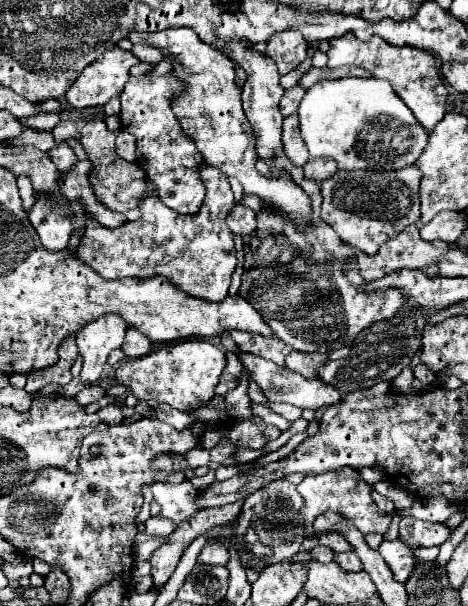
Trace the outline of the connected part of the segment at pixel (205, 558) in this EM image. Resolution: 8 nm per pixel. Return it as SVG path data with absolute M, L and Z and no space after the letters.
M210 541L198 555L198 563L202 565L226 565L228 559L230 559L228 549L218 541Z

